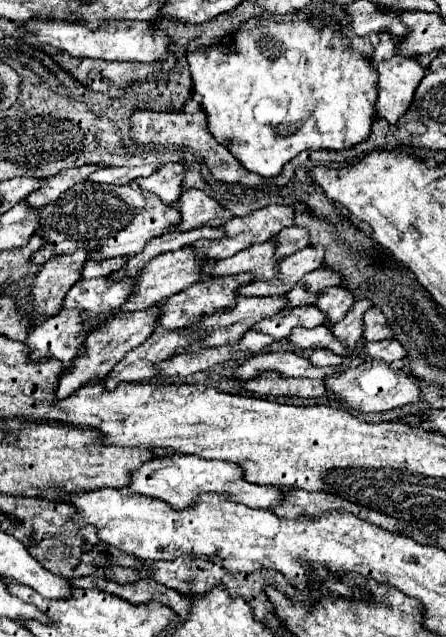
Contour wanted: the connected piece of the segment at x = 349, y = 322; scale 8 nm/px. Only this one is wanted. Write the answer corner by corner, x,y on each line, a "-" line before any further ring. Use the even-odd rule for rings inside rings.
358,300
352,310
346,312
344,320
338,324
332,324
330,330
332,334
348,348
356,348
356,342
362,338
362,312
366,312
366,308
370,308
372,302
370,300

